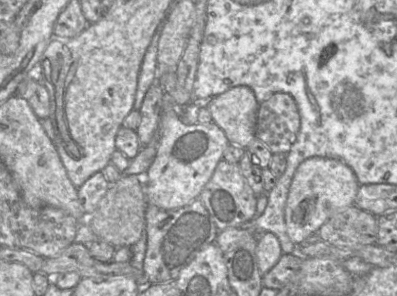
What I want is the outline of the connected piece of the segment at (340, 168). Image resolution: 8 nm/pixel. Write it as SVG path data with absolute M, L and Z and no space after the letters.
M312 157L296 169L285 206L285 223L291 241L299 245L314 235L339 210L352 206L360 183L346 163L333 157Z

